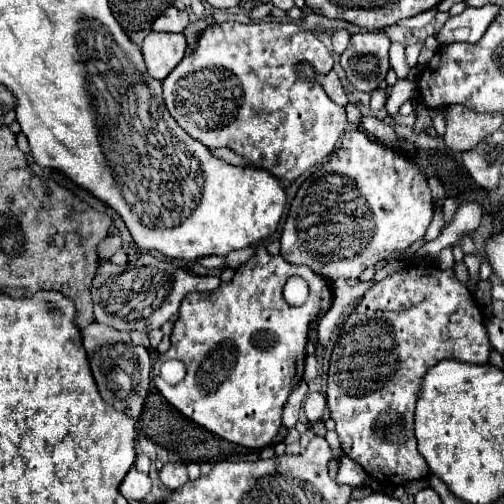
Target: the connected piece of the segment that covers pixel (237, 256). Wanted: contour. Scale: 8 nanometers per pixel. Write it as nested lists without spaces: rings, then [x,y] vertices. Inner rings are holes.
[[[249,246],[238,251],[233,251],[224,256],[224,258],[226,258],[229,267],[236,269],[237,267],[239,267],[239,265],[242,265],[243,263],[247,262],[251,257],[253,257],[255,252],[256,247]]]

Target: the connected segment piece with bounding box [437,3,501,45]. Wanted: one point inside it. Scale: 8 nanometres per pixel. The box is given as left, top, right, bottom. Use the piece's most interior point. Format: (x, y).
(468, 26)

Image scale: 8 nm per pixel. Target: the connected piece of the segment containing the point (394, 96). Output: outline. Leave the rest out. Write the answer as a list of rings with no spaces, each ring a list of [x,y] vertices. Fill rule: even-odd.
[[[399,79],[397,85],[395,85],[395,87],[391,89],[391,93],[389,93],[389,99],[387,99],[387,105],[385,105],[387,115],[389,115],[389,117],[397,115],[399,107],[401,107],[405,101],[409,101],[409,99],[415,95],[415,91],[417,91],[415,83],[411,83],[409,79]]]

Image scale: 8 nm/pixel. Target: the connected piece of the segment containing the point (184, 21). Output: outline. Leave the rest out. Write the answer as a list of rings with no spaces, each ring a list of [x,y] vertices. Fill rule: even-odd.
[[[167,7],[155,21],[153,21],[153,31],[171,31],[171,33],[179,33],[189,25],[189,17],[187,11],[179,11],[175,7]]]

